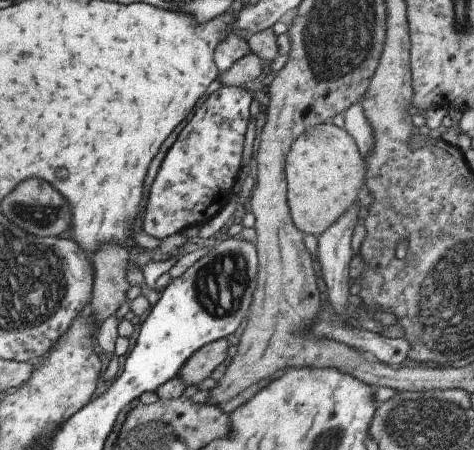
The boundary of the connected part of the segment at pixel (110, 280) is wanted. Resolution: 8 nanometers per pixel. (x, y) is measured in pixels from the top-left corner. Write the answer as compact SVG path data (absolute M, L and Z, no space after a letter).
M105 243L95 251L94 292L88 306L91 317L95 315L95 325L115 316L126 302L127 291L131 288L126 278L129 259L125 247L115 243Z

